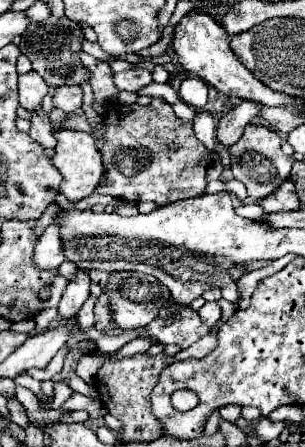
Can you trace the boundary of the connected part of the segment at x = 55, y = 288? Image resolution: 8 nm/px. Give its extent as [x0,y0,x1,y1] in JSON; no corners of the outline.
[43,275,68,309]

